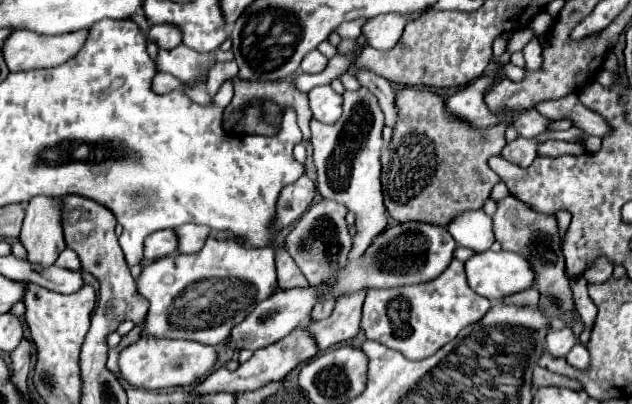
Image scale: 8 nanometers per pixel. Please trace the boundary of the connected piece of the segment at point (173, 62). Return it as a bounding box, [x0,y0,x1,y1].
[156,44,212,82]

